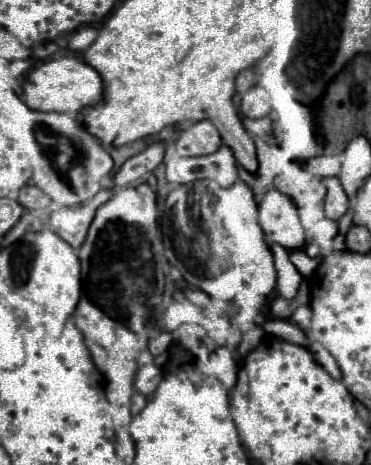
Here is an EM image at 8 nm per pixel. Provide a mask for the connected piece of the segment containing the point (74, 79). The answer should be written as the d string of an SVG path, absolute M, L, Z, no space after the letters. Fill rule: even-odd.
M57 57L37 63L27 71L23 79L23 99L33 111L59 111L59 113L79 113L87 105L97 105L103 95L103 83L99 73L83 63L79 57Z

